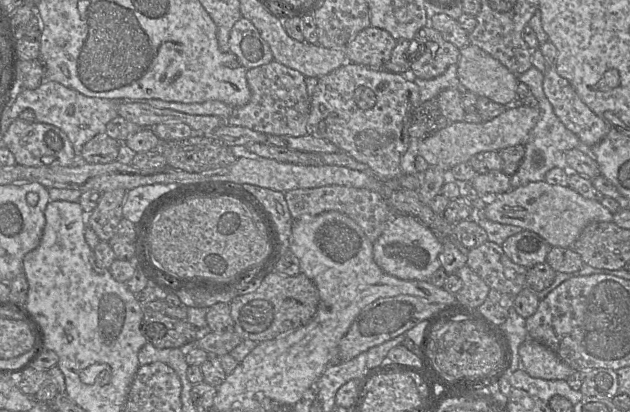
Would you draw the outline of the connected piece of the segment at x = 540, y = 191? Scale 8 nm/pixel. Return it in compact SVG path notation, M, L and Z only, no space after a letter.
M530 182L487 199L483 209L491 221L509 224L535 232L552 247L569 248L591 222L611 222L613 214L600 202L583 197L569 186Z

